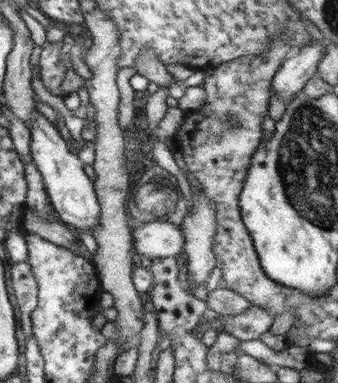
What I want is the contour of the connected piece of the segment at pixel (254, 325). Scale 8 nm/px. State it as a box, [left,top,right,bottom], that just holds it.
[214,303,273,340]

